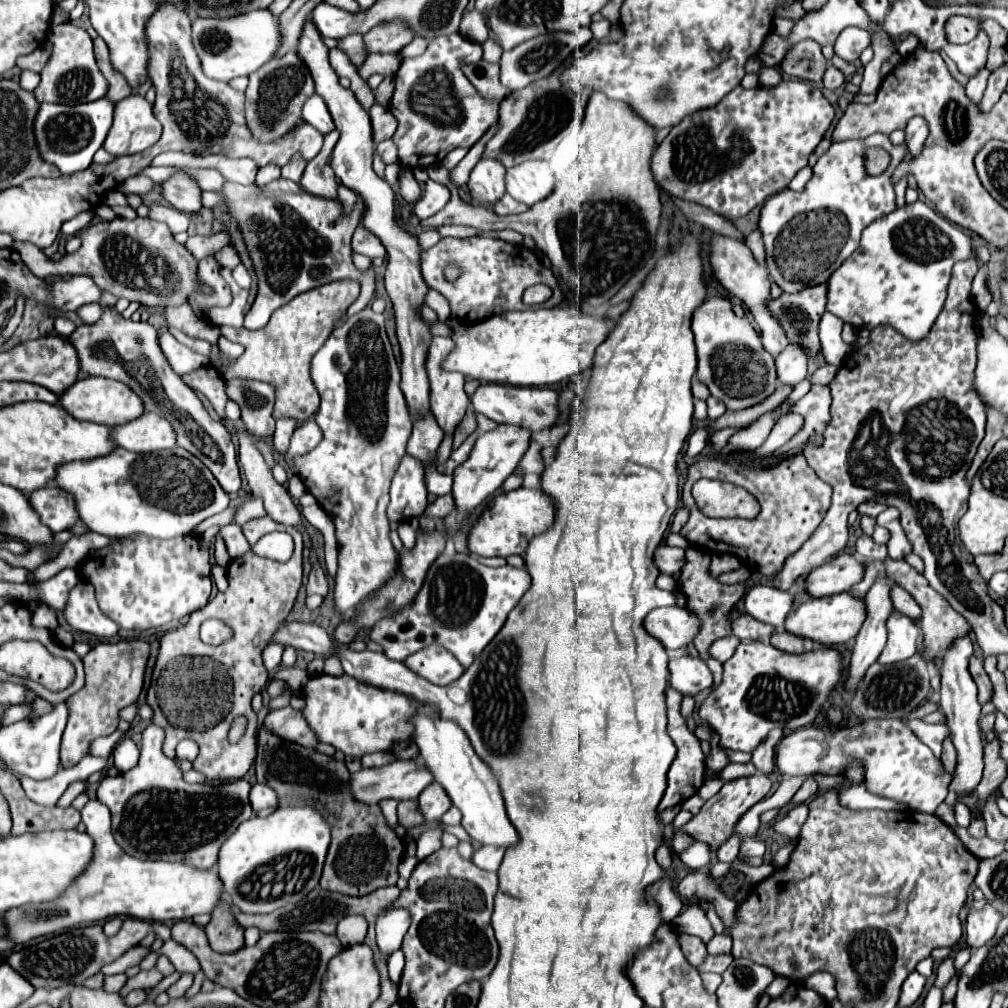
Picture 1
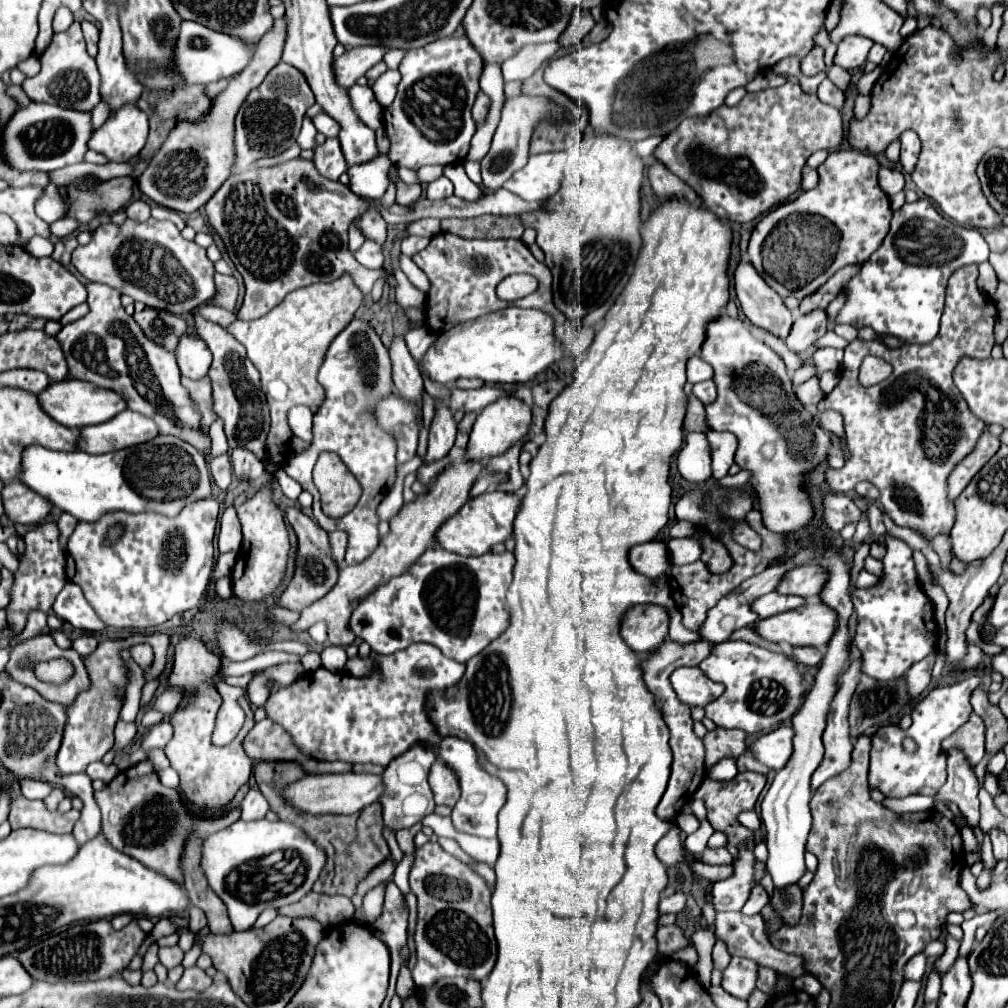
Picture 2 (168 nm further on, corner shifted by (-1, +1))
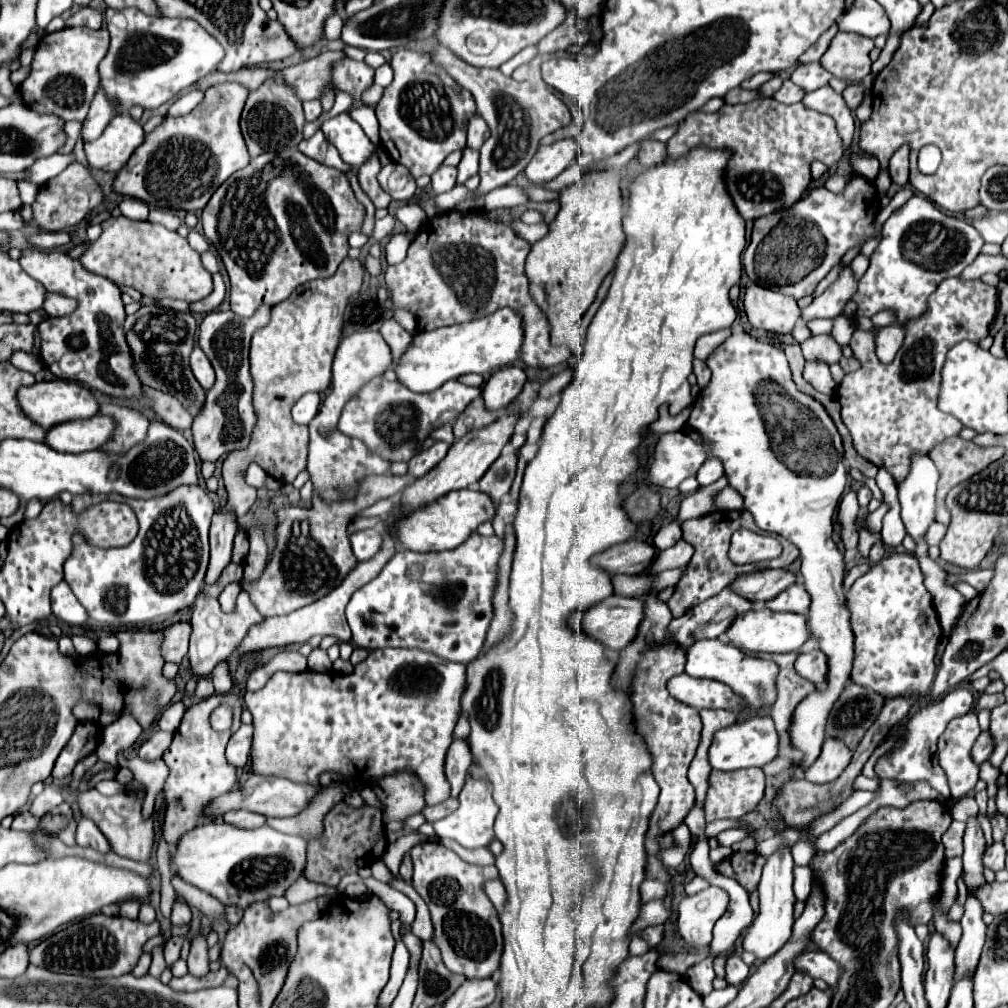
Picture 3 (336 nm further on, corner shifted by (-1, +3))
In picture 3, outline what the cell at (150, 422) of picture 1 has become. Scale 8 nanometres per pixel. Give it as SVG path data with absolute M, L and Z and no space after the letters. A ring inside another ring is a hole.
M97 414L95 418L83 422L63 422L63 426L53 426L47 430L45 444L59 452L87 452L105 446L113 438L115 430L113 416Z

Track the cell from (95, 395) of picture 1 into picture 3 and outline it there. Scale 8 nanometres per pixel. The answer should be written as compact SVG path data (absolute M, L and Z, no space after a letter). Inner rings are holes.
M61 378L25 386L23 390L19 390L19 404L21 404L23 412L43 428L51 428L51 426L71 422L71 420L93 418L95 414L99 414L99 406L101 406L89 388L85 388L77 382L71 382L71 380L61 380Z

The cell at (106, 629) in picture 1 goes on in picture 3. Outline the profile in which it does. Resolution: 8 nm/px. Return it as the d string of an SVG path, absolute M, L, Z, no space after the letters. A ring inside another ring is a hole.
M67 582L57 584L51 590L51 610L53 616L67 622L67 624L75 624L75 626L83 626L89 620L87 610L81 606L81 602L77 602L73 590L67 586Z

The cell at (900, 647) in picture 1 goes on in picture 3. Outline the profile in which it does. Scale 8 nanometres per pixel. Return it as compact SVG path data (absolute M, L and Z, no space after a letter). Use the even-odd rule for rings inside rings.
M903 550L891 552L881 562L871 564L869 572L861 576L845 596L855 634L851 682L871 688L885 698L921 692L921 700L935 678L937 668L933 658L941 640L941 626L931 594L927 594L927 588L923 586L923 574L915 556Z

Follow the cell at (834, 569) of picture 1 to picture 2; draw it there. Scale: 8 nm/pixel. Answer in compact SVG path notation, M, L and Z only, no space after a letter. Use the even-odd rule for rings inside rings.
M805 564L805 566L795 566L783 580L779 582L779 588L775 592L779 594L795 594L803 598L817 596L827 580L827 572L819 564Z

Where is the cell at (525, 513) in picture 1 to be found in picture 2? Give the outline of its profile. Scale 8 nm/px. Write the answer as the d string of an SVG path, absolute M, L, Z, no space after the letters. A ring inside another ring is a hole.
M485 492L469 498L463 508L435 532L435 542L439 548L461 554L461 556L481 556L491 550L493 544L505 542L513 532L513 518L519 508L519 496L507 492Z

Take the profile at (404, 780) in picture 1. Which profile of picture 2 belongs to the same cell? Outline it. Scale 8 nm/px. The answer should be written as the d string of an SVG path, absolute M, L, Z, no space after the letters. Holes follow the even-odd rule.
M321 774L321 776L303 776L301 780L285 786L283 800L301 812L311 814L355 814L365 806L377 802L383 794L381 776L375 774Z

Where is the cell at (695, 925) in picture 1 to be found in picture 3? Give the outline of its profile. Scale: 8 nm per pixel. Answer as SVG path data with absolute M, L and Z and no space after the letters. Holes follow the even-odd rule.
M707 956L705 960L697 962L695 966L691 966L685 974L685 980L689 982L689 986L699 992L701 996L707 996L709 992L713 992L711 982L715 980L715 972L713 972L713 956Z

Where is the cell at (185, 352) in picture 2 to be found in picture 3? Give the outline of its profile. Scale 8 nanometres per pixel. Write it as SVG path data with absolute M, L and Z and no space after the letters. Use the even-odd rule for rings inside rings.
M195 344L189 362L191 362L191 370L193 370L197 382L203 386L203 390L209 390L209 388L213 386L213 382L215 382L215 372L213 372L213 366L211 366L211 362L207 360L207 356L205 356L205 352L201 350L199 344Z

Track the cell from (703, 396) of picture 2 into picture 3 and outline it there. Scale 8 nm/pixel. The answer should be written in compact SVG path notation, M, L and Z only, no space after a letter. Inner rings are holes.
M693 362L693 372L695 372L695 376L697 376L699 388L701 388L701 390L707 388L707 384L709 384L709 380L711 380L711 372L709 372L707 364L705 364L705 362Z

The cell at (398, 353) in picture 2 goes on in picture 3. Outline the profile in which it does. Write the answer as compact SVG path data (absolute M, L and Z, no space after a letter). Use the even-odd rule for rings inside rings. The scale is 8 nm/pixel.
M393 318L387 320L387 322L381 326L381 336L385 338L385 342L387 342L389 348L391 348L393 366L397 366L399 360L401 360L401 356L403 356L403 352L405 352L407 346L411 344L413 336L411 336L407 330L403 330Z

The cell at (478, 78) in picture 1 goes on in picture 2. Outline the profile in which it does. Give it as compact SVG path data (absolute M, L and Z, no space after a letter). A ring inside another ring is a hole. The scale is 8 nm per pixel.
M479 92L479 94L477 94L477 100L475 100L475 106L473 106L473 112L471 112L475 124L483 124L483 122L485 122L487 112L489 112L489 106L491 106L489 96L483 94L483 92Z

